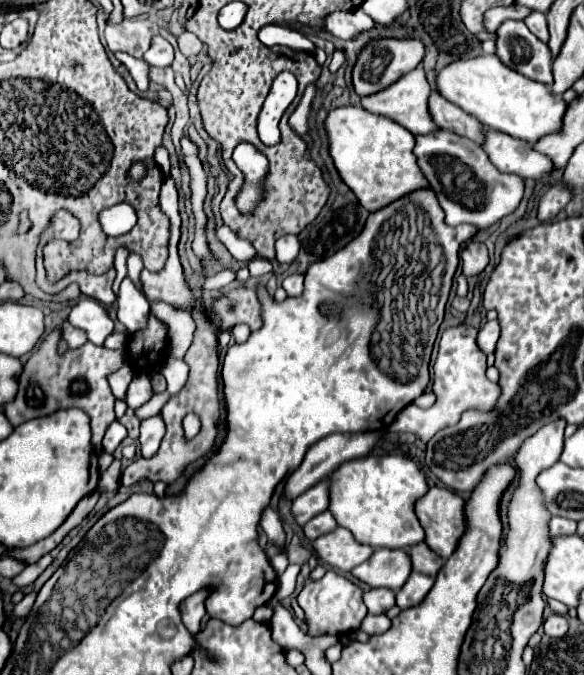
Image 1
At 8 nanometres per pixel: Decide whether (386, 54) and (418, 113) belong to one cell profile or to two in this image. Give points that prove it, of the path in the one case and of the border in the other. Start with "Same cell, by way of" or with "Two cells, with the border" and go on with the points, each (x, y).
Two cells, with the border (362, 98), (383, 91), (386, 87), (390, 87), (392, 83), (401, 79), (410, 71), (414, 71), (418, 65), (422, 64)

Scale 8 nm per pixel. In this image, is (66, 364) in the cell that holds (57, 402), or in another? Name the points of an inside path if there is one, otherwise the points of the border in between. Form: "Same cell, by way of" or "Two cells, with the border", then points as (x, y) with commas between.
Same cell, by way of (56, 383)

